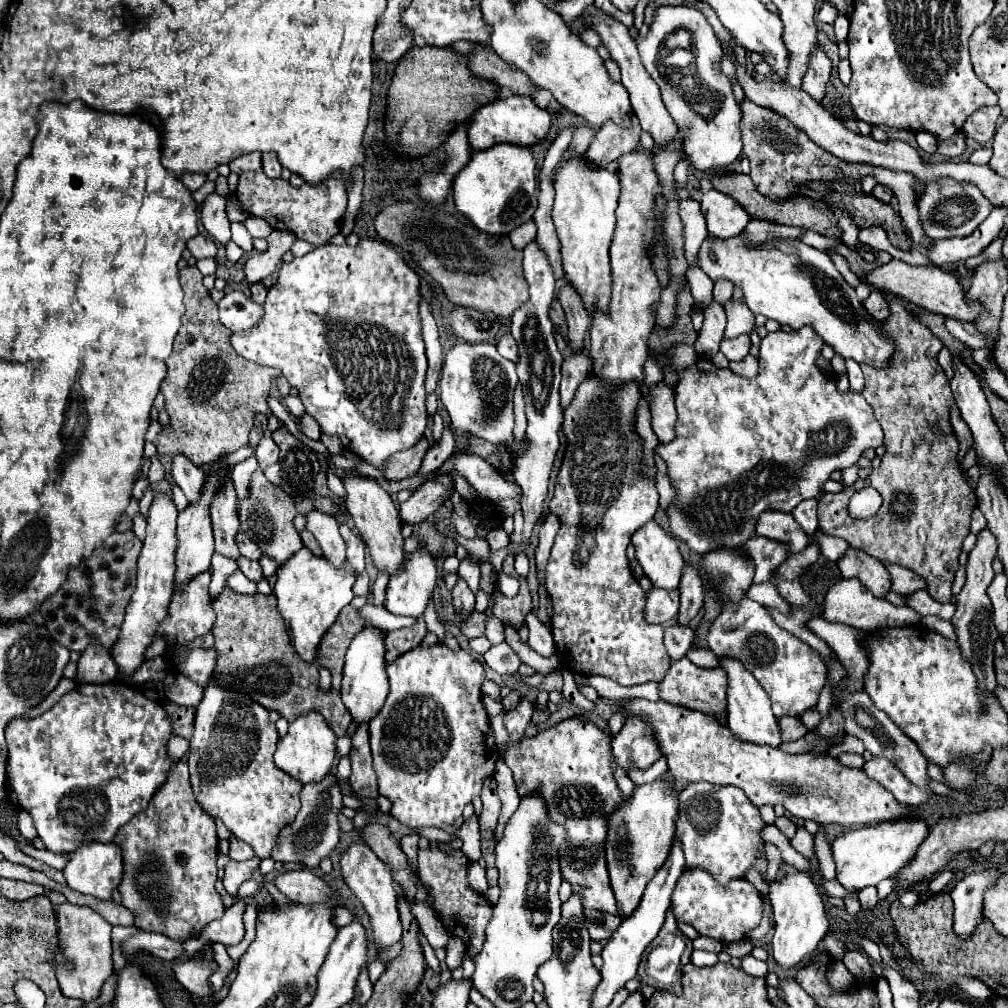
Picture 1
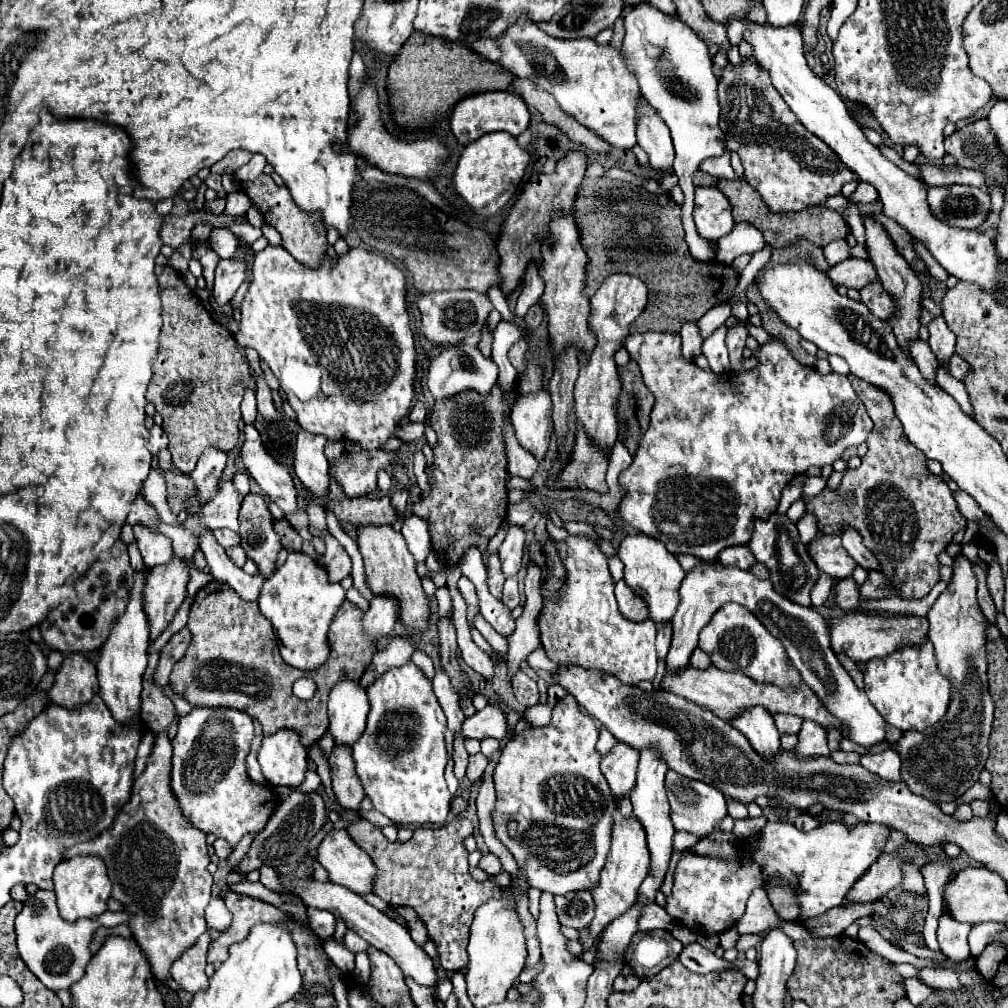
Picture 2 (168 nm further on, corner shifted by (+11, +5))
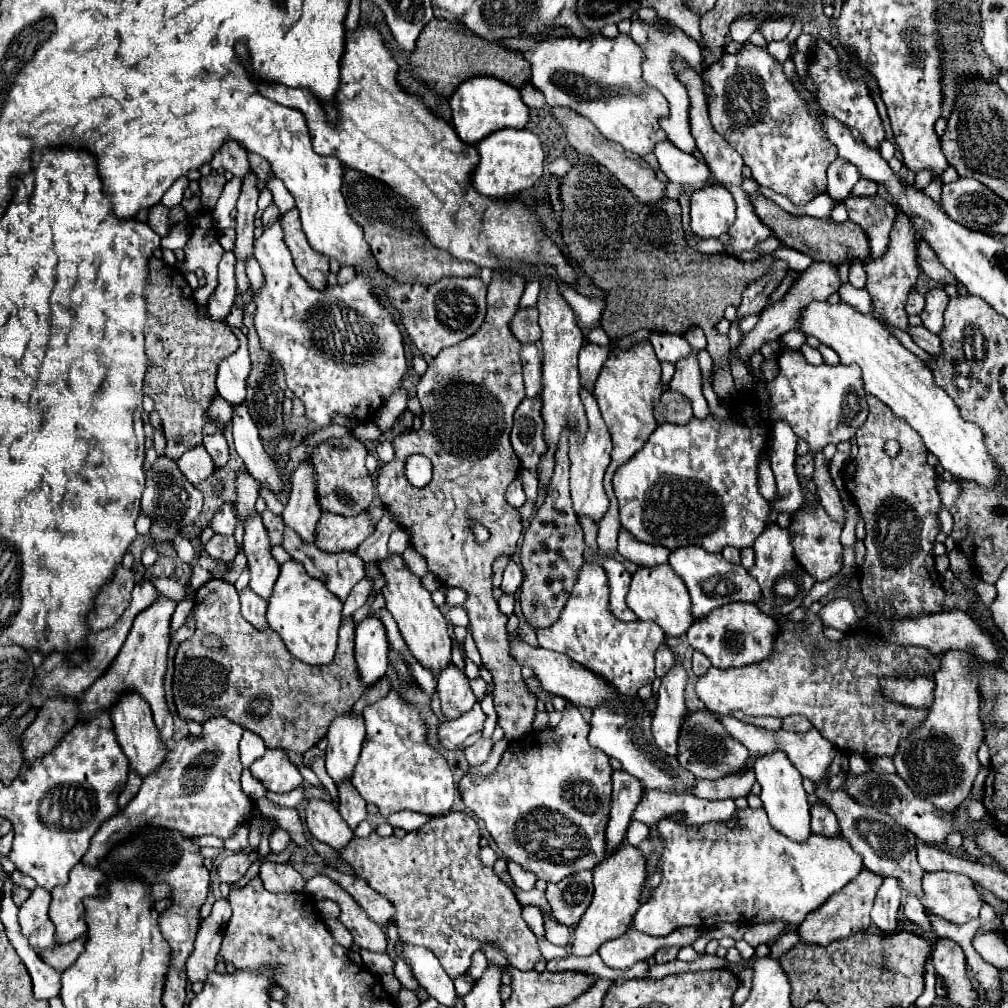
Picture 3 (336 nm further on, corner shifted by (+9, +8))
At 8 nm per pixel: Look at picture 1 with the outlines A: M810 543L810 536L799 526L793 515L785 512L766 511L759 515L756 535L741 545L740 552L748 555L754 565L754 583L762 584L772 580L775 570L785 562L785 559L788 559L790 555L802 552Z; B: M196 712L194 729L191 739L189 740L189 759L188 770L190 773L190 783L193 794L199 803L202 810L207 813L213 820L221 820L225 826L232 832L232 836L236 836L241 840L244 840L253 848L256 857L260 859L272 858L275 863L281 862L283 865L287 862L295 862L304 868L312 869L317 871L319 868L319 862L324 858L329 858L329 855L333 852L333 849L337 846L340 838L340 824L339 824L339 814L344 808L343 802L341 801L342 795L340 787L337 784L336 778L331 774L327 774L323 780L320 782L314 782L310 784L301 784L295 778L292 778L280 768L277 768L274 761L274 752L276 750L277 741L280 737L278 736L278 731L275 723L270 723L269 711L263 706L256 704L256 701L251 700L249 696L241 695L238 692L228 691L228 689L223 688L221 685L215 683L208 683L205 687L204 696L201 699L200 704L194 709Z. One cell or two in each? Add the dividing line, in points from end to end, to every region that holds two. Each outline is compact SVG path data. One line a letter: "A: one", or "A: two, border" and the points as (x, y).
A: two, border (756, 535), (782, 542), (788, 548), (787, 553), (789, 555)
B: two, border (303, 784), (299, 792), (300, 807), (292, 822), (287, 823), (279, 831), (270, 856)

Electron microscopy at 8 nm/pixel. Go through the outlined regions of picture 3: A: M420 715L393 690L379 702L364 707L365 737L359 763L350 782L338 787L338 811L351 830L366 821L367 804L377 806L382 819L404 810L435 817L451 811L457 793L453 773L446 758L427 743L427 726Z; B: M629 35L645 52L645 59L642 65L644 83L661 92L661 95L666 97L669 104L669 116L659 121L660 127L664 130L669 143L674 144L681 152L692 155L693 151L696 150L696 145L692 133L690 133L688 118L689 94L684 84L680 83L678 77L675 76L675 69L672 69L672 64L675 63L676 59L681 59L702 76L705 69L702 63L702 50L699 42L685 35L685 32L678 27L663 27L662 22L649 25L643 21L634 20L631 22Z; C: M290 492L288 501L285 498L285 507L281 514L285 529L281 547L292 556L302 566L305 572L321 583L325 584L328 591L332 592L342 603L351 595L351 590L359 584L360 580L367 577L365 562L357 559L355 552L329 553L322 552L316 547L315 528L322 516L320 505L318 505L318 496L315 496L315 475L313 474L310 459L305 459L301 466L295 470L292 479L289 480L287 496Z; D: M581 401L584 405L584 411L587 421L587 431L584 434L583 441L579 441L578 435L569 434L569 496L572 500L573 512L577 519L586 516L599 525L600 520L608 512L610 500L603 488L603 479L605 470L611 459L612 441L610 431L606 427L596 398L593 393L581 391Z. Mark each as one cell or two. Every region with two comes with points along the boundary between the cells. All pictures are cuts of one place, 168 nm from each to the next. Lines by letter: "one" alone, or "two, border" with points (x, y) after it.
A: two, border (350, 782), (359, 793), (367, 803)
B: one
C: two, border (285, 527), (291, 528), (305, 542), (314, 543)
D: one

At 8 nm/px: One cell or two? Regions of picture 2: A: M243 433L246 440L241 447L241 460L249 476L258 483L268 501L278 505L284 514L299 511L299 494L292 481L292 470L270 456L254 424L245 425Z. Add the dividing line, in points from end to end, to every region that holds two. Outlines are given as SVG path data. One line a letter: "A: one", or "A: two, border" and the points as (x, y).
A: one

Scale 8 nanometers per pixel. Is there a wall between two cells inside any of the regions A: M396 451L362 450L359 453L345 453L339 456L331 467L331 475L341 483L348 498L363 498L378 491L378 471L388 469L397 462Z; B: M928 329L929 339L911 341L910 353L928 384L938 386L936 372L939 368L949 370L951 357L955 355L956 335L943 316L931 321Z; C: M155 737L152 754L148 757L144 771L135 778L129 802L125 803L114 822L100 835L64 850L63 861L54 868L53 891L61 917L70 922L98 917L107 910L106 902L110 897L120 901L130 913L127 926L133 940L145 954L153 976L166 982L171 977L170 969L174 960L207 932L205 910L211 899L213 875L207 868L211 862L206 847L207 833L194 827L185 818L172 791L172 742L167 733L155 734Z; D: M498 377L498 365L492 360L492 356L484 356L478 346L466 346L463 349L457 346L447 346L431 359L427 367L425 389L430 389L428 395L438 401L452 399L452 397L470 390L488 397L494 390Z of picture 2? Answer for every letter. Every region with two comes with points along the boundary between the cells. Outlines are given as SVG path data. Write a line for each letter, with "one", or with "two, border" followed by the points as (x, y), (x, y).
A: one
B: two, border (927, 341), (932, 354), (938, 361), (939, 367)
C: two, border (63, 860), (75, 855), (89, 853), (99, 856), (105, 865), (110, 882), (111, 896)
D: one

